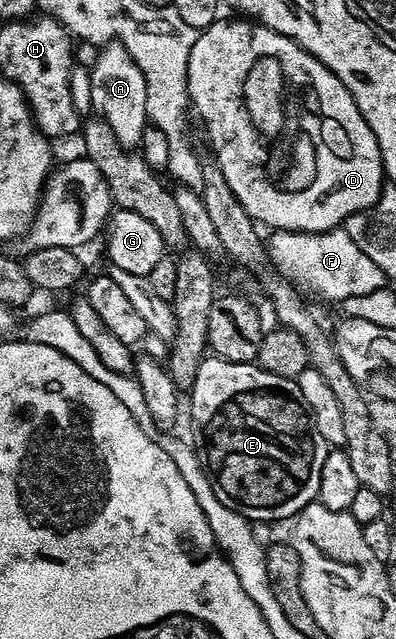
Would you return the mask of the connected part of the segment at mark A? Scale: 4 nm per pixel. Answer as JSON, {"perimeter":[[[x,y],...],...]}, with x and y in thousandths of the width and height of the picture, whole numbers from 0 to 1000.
{"perimeter":[[[295,61],[273,64],[247,81],[255,83],[247,85],[245,95],[225,106],[235,175],[265,188],[270,197],[280,197],[280,210],[290,210],[290,216],[318,235],[343,233],[376,194],[369,171],[371,128],[364,127],[351,103],[323,88],[313,70]]]}

